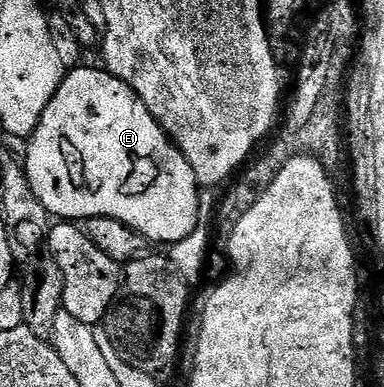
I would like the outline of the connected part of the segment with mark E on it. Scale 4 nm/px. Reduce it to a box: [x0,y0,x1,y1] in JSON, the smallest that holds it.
[24,64,200,244]

